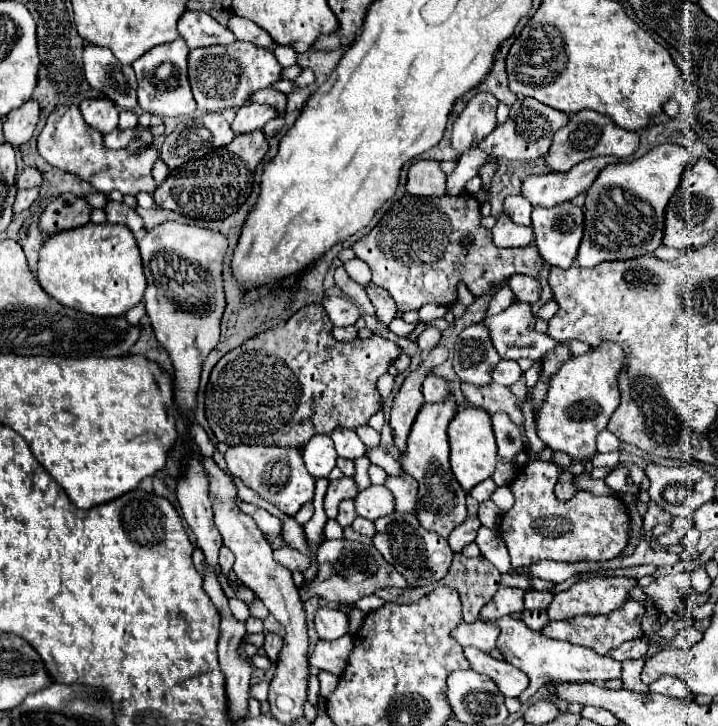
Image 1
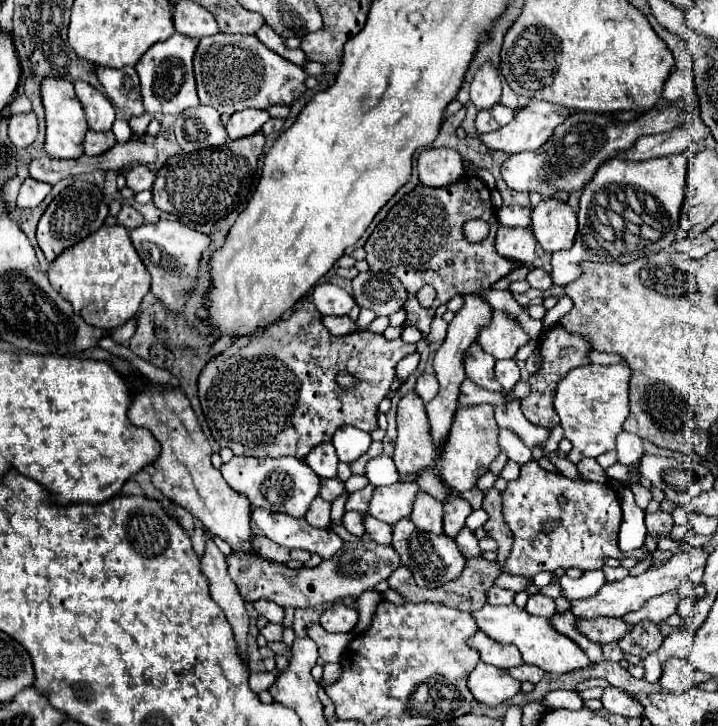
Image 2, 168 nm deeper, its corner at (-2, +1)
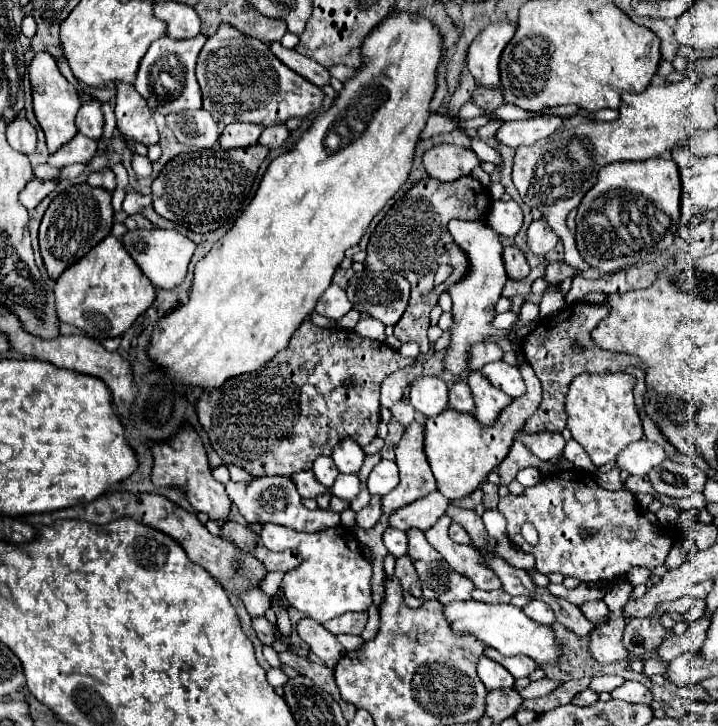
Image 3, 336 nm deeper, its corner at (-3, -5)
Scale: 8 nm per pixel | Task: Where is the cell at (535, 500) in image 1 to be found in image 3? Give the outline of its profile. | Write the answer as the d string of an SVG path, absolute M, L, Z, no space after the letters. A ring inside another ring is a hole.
M576 469L560 471L556 475L554 473L546 475L538 485L524 489L522 495L508 495L508 497L500 499L498 509L508 521L508 539L512 543L516 543L522 551L540 555L538 545L528 545L520 535L520 527L526 521L532 523L538 529L538 535L540 535L540 541L542 541L542 561L536 561L538 573L548 575L548 573L558 571L564 577L576 577L584 583L598 583L598 581L614 583L614 581L620 581L636 565L656 569L658 565L664 563L664 559L666 559L666 555L668 555L668 551L670 551L670 547L674 545L675 541L672 529L664 527L664 531L662 531L660 523L650 523L642 513L638 515L638 503L636 503L636 497L630 491L624 491L624 489L606 491L604 487L600 487L596 483L596 479L592 475L588 475L584 471L576 471ZM582 527L594 529L596 535L592 535L588 539L582 539L580 537Z

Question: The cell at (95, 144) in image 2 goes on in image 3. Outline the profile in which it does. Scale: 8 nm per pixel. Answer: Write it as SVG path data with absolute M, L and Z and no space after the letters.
M78 133L66 145L62 145L56 153L48 155L46 163L56 169L62 169L72 163L88 163L96 151L98 151L98 143L86 139L82 133Z

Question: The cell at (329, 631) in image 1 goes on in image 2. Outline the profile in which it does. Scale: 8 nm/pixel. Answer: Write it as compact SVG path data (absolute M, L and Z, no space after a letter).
M331 605L321 613L319 619L321 627L325 627L329 633L343 633L351 631L353 625L357 623L357 611L347 607L347 605Z

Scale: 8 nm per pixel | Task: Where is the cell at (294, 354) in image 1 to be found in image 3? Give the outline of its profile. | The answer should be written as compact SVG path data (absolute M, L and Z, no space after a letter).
M306 319L292 335L290 345L270 359L266 367L228 379L210 395L202 393L196 405L198 421L208 433L212 449L226 465L238 465L256 477L292 475L294 471L312 469L316 457L332 455L332 449L342 439L354 439L360 447L366 447L376 437L376 427L380 423L382 381L410 363L414 361L402 357L382 341L364 339L356 331L342 327L322 329Z

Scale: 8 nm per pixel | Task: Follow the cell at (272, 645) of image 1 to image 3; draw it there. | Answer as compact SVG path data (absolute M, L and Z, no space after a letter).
M254 617L252 623L254 623L258 639L266 645L272 645L274 643L274 625L266 617Z

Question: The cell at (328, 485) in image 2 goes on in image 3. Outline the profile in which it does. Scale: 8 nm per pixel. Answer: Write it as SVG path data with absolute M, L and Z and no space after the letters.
M298 471L294 475L290 475L290 479L294 481L298 493L304 497L304 499L316 499L320 493L330 493L330 489L324 489L322 485L318 485L318 481L314 479L314 473L312 471Z

